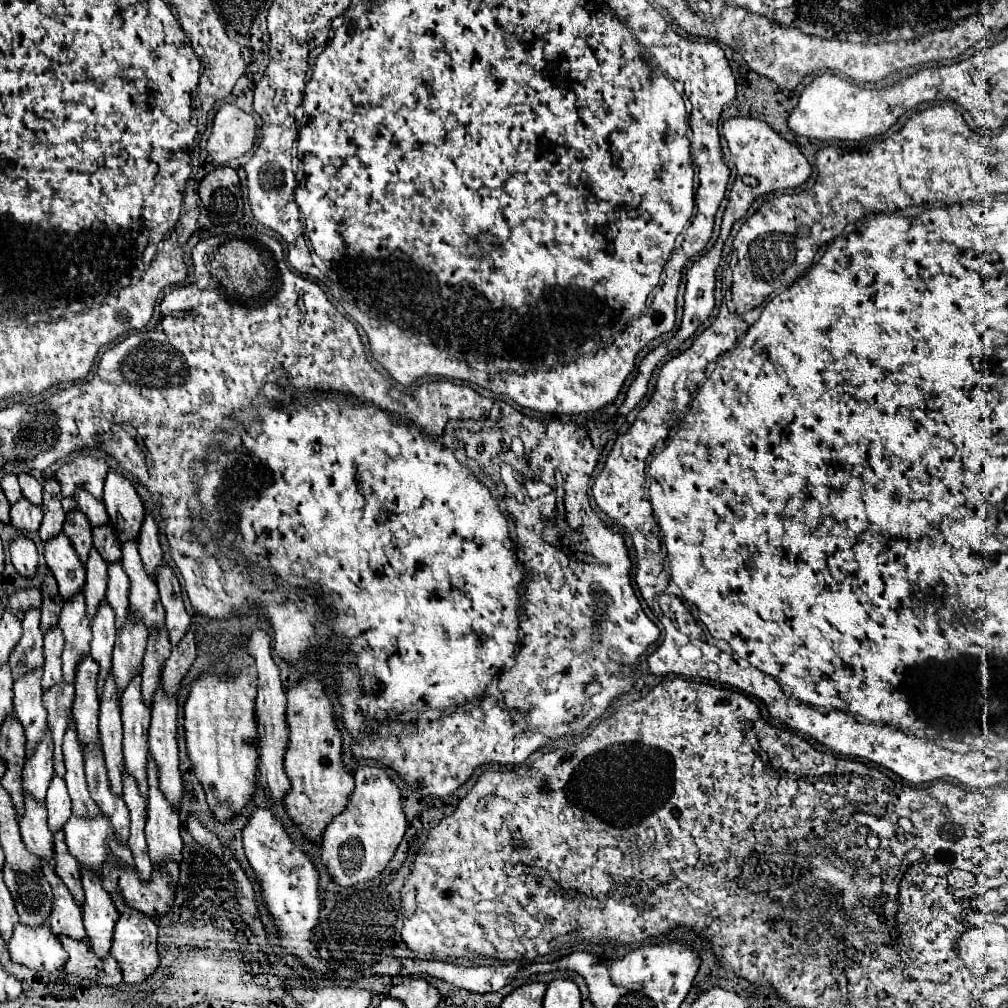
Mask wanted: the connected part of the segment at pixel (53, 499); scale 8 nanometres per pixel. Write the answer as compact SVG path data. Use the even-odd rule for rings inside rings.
M52 477L48 479L48 483L44 485L44 503L42 503L42 511L44 511L44 521L38 529L42 541L58 535L62 531L66 513L60 505L62 501L62 493L60 493L60 483Z

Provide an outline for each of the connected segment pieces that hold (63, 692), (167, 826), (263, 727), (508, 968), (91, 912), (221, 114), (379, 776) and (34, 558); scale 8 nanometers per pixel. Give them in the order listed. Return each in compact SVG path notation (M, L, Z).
M56 683L44 691L44 707L48 711L48 727L52 731L54 741L54 771L64 777L64 761L62 761L62 739L68 727L68 719L72 715L74 701L74 683Z
M152 753L148 755L148 821L146 821L146 843L148 853L154 865L174 859L180 861L180 821L178 811L174 805L164 797L164 793L158 787L158 775L160 769L156 761L152 759Z
M256 629L248 641L248 653L256 659L258 667L258 697L256 697L256 715L258 715L258 747L260 747L260 783L266 789L266 797L272 801L282 801L290 789L290 781L284 773L284 753L288 745L288 727L286 727L286 693L280 681L280 669L276 667L270 655L270 639L264 629Z
M402 959L402 975L430 975L476 993L502 989L520 969L520 965L460 965L438 959Z
M82 867L82 887L86 893L86 899L82 903L82 919L90 947L96 951L96 955L106 957L112 947L112 935L118 911L110 895L104 891L100 875L96 871Z
M222 105L214 117L212 133L208 139L210 159L218 165L242 157L254 145L258 125L254 117L236 105Z
M358 767L356 789L348 795L346 809L336 815L322 837L322 861L334 883L350 887L376 877L392 859L406 831L404 801L398 785L382 767Z
M16 537L10 543L10 559L16 571L24 577L32 577L38 565L38 551L32 539L28 537Z

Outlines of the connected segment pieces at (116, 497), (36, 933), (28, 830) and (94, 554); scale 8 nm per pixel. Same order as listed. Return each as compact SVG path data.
M108 471L102 501L106 505L118 541L124 543L128 539L136 539L144 519L144 505L134 485L120 473Z
M18 921L8 943L8 951L14 963L26 965L36 971L56 971L68 959L68 953L64 951L60 939L52 935L48 923L42 923L40 927L28 927L26 923Z
M24 791L24 815L18 817L22 841L34 855L54 859L54 835L46 825L46 807Z
M92 547L90 557L86 561L86 583L84 583L84 595L86 595L86 615L92 619L100 601L106 597L106 581L108 581L108 573L106 573L106 563L100 557L100 553L96 551L96 547Z

